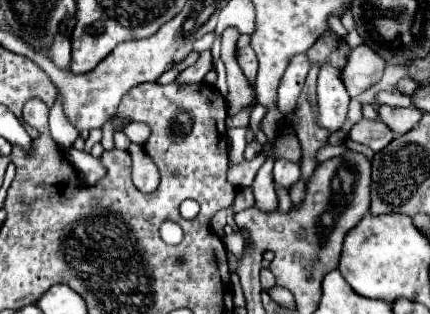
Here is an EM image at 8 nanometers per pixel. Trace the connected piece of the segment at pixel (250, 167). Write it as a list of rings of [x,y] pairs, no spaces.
[[[263,149],[253,161],[245,160],[245,163],[240,163],[239,165],[235,165],[230,161],[227,181],[233,183],[235,187],[249,187],[253,183],[253,179],[255,179],[257,169],[265,163],[265,159],[267,159],[267,151]]]

